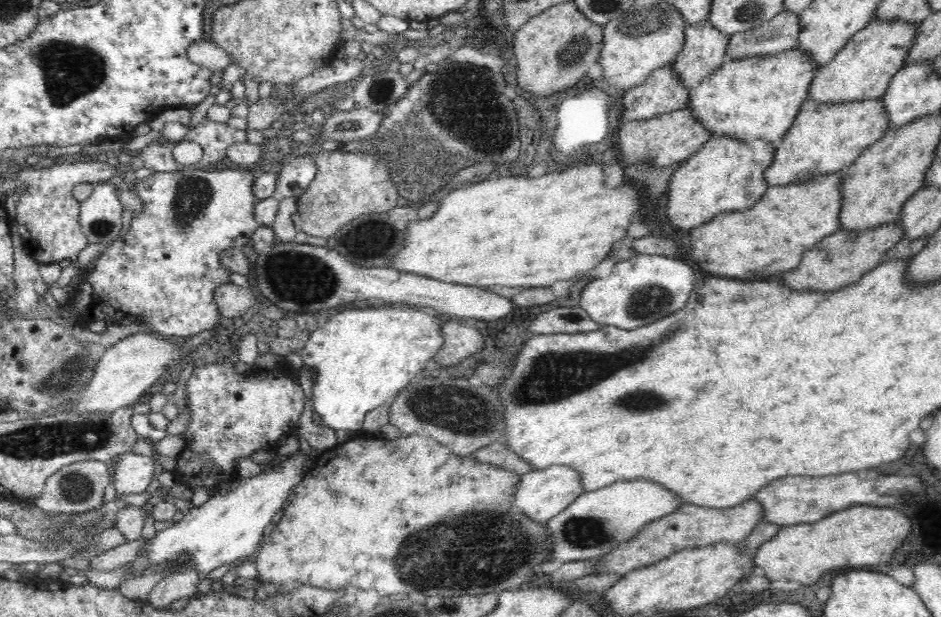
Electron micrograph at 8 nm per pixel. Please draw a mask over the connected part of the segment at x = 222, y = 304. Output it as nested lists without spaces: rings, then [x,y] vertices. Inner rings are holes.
[[[236,283],[218,286],[215,291],[217,307],[223,316],[234,318],[244,316],[248,308],[257,308],[257,300],[248,287],[239,287]]]

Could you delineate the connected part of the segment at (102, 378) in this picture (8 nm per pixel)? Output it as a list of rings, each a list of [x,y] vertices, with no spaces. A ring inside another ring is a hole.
[[[135,333],[124,340],[118,341],[107,348],[103,356],[97,360],[94,376],[90,384],[86,385],[81,397],[70,410],[65,411],[114,411],[122,407],[135,405],[146,388],[156,384],[158,376],[164,372],[166,366],[176,364],[180,358],[186,358],[188,350],[180,356],[174,350],[174,344],[166,340],[160,340],[150,334]]]

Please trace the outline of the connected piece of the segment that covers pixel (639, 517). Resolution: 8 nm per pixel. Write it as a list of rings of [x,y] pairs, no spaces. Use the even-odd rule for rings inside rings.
[[[650,480],[614,482],[606,488],[583,492],[562,512],[544,522],[548,527],[549,538],[554,542],[554,550],[550,562],[544,562],[538,571],[554,573],[565,562],[590,560],[606,554],[618,544],[636,536],[636,533],[652,520],[680,508],[680,500],[684,499]]]

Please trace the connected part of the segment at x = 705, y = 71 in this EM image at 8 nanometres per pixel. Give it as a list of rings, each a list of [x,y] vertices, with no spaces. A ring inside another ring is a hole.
[[[708,18],[685,28],[685,44],[673,62],[674,71],[688,89],[698,86],[723,65],[730,38],[732,34],[718,30]]]

